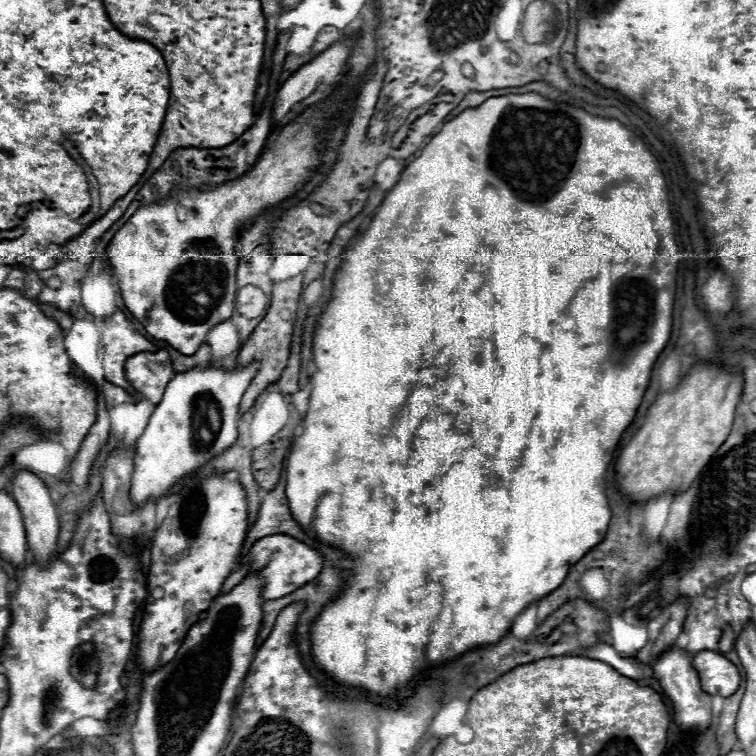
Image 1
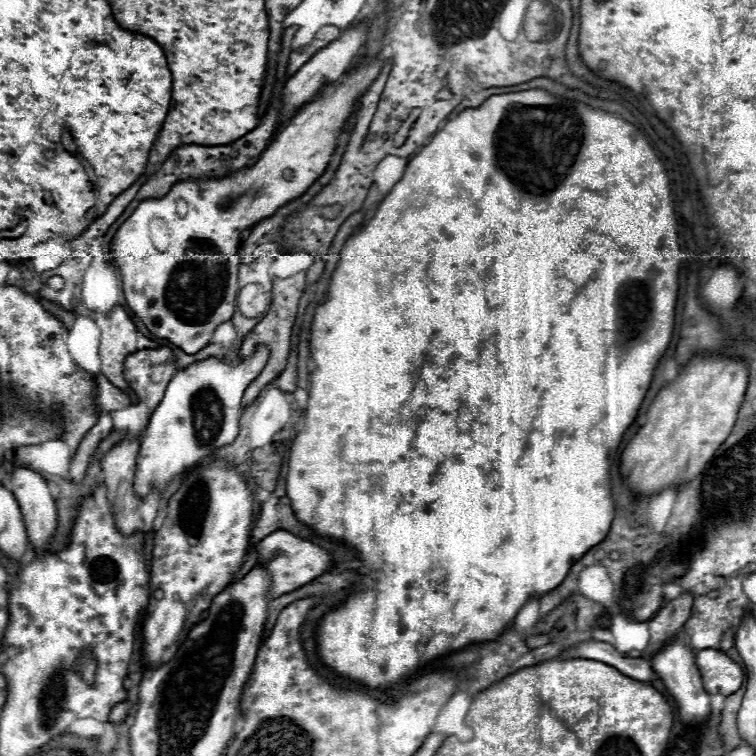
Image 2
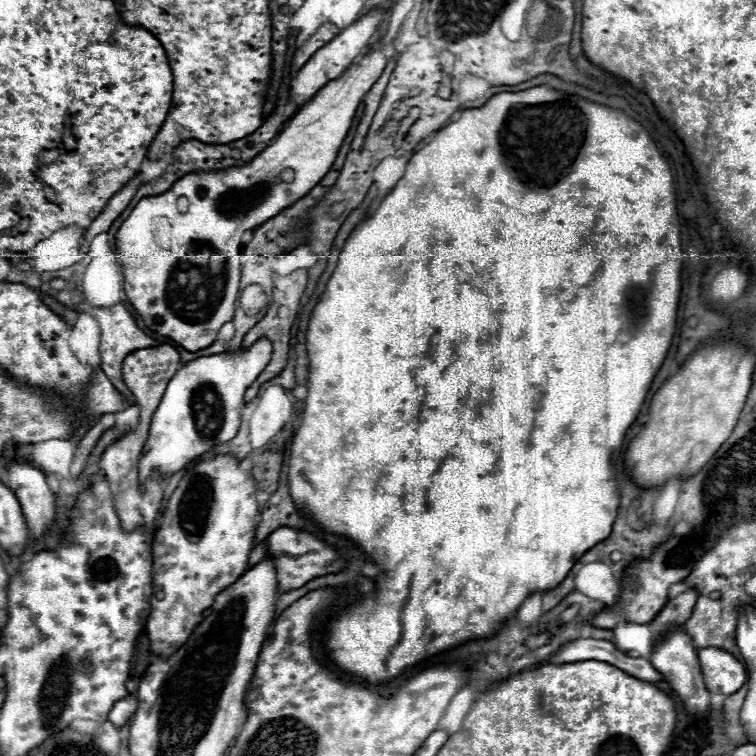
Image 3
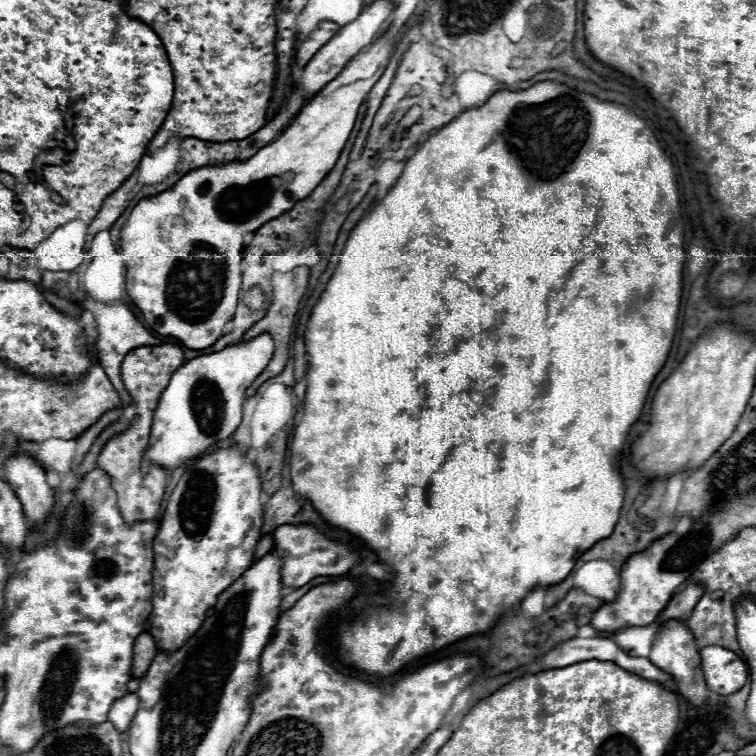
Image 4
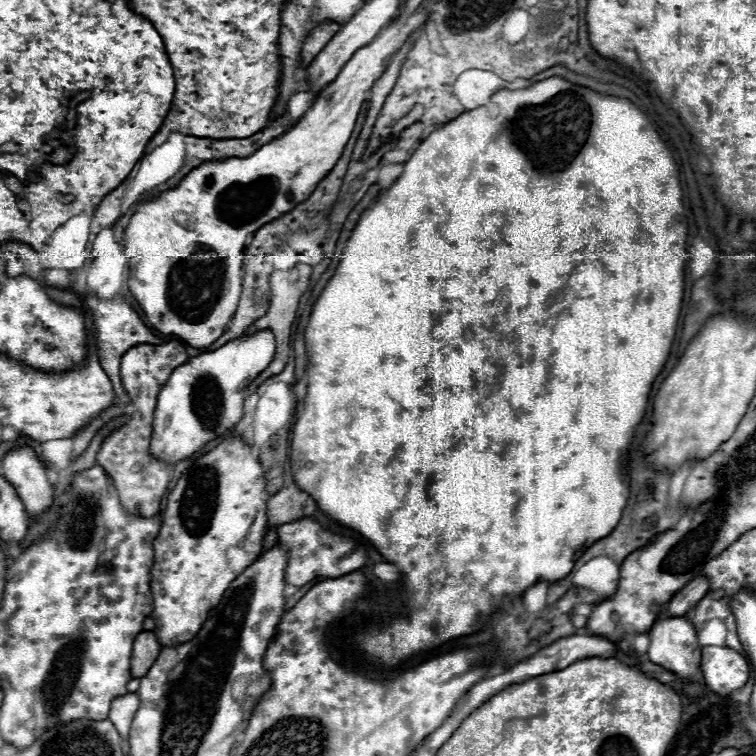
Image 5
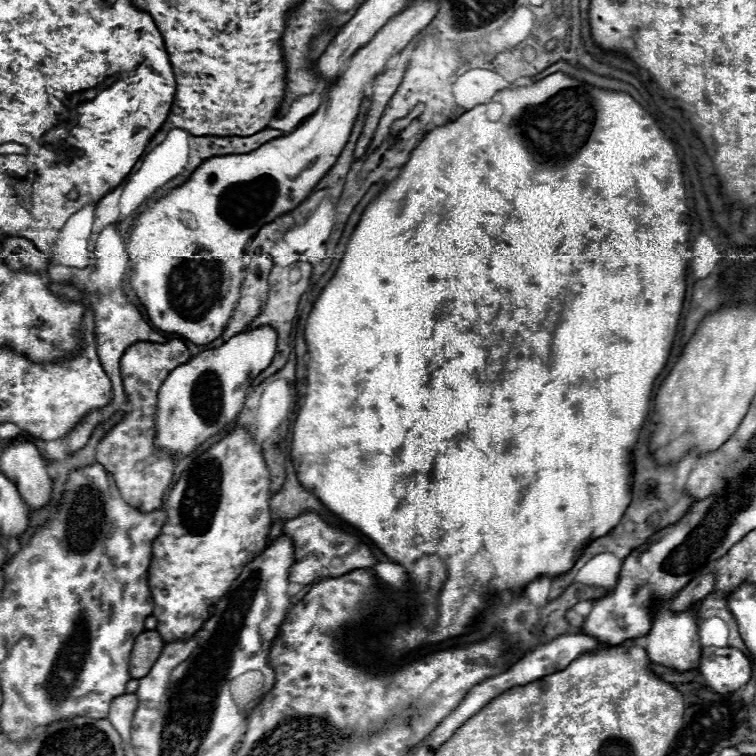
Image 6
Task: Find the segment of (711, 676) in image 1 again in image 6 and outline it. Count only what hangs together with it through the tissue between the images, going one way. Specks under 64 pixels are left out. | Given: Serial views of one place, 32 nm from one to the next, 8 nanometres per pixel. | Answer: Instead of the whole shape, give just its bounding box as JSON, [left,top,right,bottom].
[700,646,752,694]

